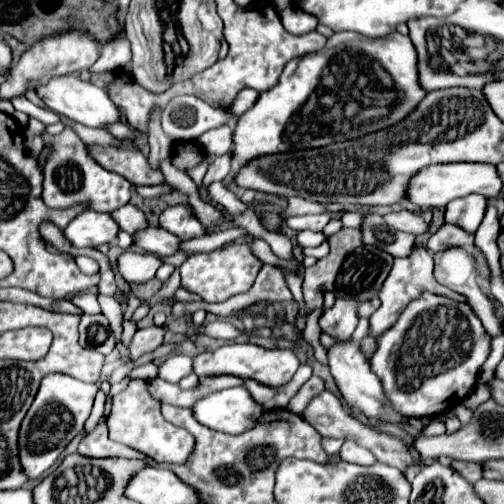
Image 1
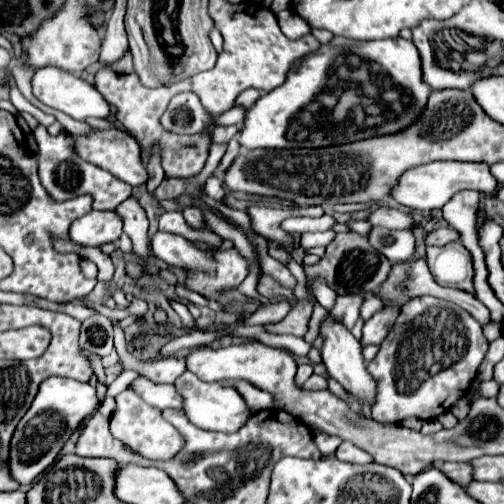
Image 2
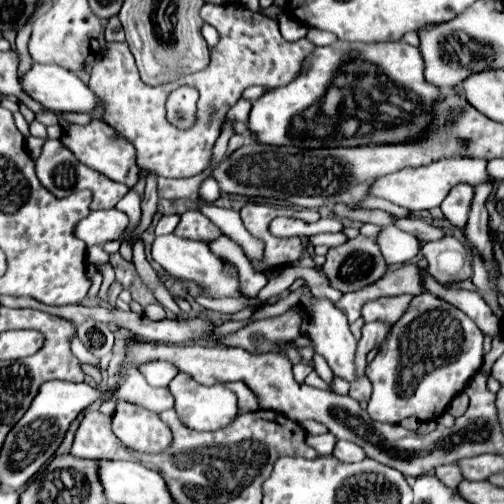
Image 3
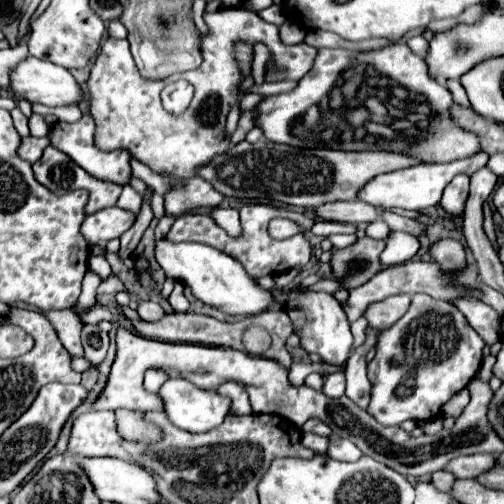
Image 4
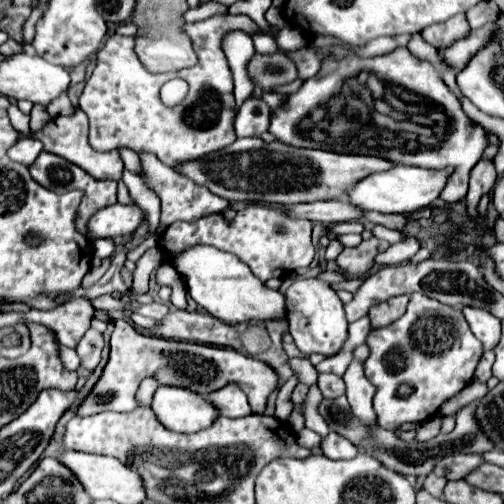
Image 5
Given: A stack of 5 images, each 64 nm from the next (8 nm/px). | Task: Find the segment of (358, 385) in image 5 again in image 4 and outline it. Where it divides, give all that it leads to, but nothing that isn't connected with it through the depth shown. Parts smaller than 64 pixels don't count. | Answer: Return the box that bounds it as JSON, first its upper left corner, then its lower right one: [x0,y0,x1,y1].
[346,328,378,410]

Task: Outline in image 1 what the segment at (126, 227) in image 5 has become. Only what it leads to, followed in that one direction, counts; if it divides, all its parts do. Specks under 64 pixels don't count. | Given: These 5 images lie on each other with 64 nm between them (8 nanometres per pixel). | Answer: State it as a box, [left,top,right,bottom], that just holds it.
[64,210,120,248]

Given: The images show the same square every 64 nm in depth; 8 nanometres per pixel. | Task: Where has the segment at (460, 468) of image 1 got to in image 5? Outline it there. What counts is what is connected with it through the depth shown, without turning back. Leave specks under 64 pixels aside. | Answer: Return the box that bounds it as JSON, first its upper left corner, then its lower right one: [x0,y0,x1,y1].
[422,474,448,496]

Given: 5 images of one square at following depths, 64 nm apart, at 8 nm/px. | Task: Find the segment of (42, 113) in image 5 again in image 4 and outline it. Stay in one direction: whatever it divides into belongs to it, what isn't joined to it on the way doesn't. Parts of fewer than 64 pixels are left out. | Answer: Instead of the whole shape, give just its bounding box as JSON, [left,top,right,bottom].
[28,114,46,136]

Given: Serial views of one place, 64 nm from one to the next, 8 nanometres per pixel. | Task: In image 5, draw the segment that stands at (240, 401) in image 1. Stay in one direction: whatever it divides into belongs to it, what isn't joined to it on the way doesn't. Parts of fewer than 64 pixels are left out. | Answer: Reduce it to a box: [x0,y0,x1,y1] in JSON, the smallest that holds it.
[152,386,218,432]

